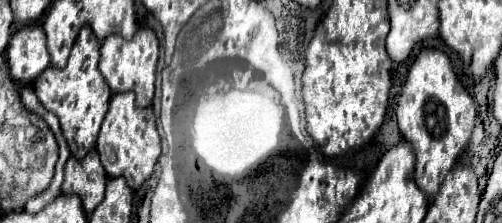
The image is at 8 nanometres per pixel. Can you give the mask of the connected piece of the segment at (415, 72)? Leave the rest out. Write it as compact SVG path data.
M422 48L418 52L402 86L396 116L404 140L412 144L416 154L414 180L418 188L422 188L428 198L432 198L454 166L456 158L466 148L476 122L474 100L460 84L446 52L436 48Z

